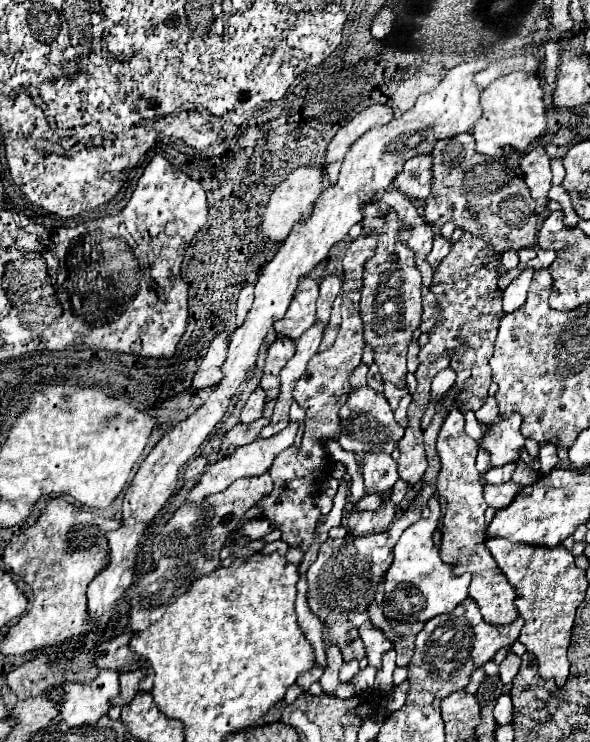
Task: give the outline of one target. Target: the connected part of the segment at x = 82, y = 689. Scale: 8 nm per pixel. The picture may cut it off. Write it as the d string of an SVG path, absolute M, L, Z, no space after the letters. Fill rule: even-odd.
M102 670L92 682L62 684L62 696L56 704L68 726L92 726L110 708L110 698L118 694L118 672Z

